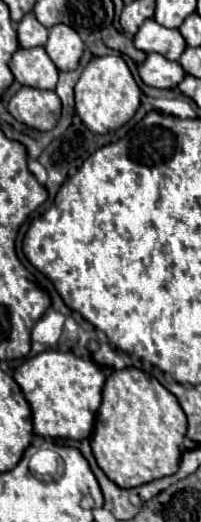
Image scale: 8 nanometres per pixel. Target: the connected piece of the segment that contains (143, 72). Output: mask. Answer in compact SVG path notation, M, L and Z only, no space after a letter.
M150 53L138 69L140 79L150 87L174 89L184 79L184 69L176 61L168 61L158 53Z

